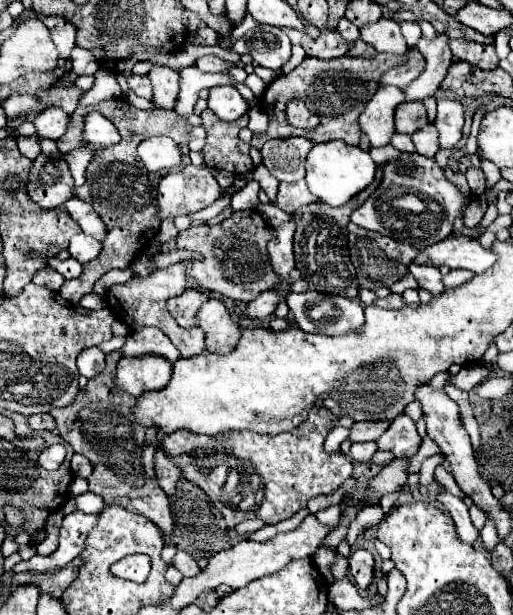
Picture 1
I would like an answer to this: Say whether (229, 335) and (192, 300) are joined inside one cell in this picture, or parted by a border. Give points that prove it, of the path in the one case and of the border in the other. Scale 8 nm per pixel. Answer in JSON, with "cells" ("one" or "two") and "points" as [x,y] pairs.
{"cells":"two","points":[[196,328],[195,315],[197,314],[197,311],[199,311],[199,309],[201,308],[201,305],[203,305],[203,303],[206,303],[208,299]]}

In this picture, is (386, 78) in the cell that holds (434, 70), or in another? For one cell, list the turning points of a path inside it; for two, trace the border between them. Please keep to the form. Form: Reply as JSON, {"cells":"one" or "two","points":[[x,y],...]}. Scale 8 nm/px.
{"cells":"two","points":[[402,90],[411,81],[419,77],[426,65],[424,57],[416,47]]}

